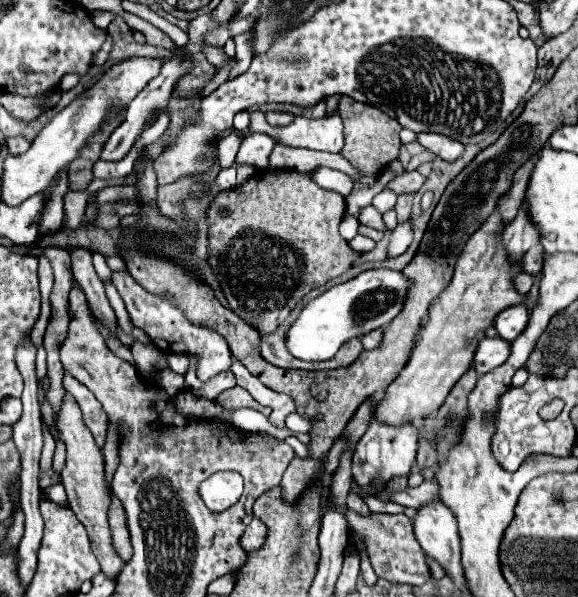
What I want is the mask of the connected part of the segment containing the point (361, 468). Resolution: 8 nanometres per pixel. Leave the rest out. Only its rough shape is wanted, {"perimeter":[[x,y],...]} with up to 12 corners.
{"perimeter":[[372,418],[352,458],[352,476],[368,494],[372,480],[410,474],[414,424]]}

